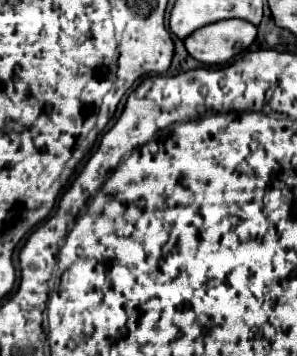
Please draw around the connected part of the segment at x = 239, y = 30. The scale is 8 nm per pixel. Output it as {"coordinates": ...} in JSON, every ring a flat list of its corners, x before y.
{"coordinates":[[230,19,226,23,202,27,202,31,184,39,184,45,196,61,204,65,222,65,246,51,256,41,256,35,258,29,254,25]]}

